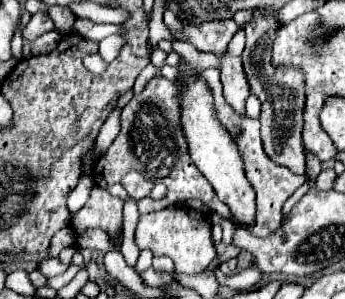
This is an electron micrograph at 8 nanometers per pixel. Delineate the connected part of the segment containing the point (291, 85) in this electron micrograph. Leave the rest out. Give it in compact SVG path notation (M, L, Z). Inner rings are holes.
M255 16L251 22L245 24L247 44L243 50L243 68L247 74L247 80L251 84L251 92L261 100L261 140L265 146L265 154L287 166L295 174L305 174L305 154L303 154L303 140L301 140L301 128L303 128L303 106L305 106L305 88L303 88L303 76L299 76L299 70L293 68L275 68L271 64L271 40L275 38L277 22L265 20L261 16Z

